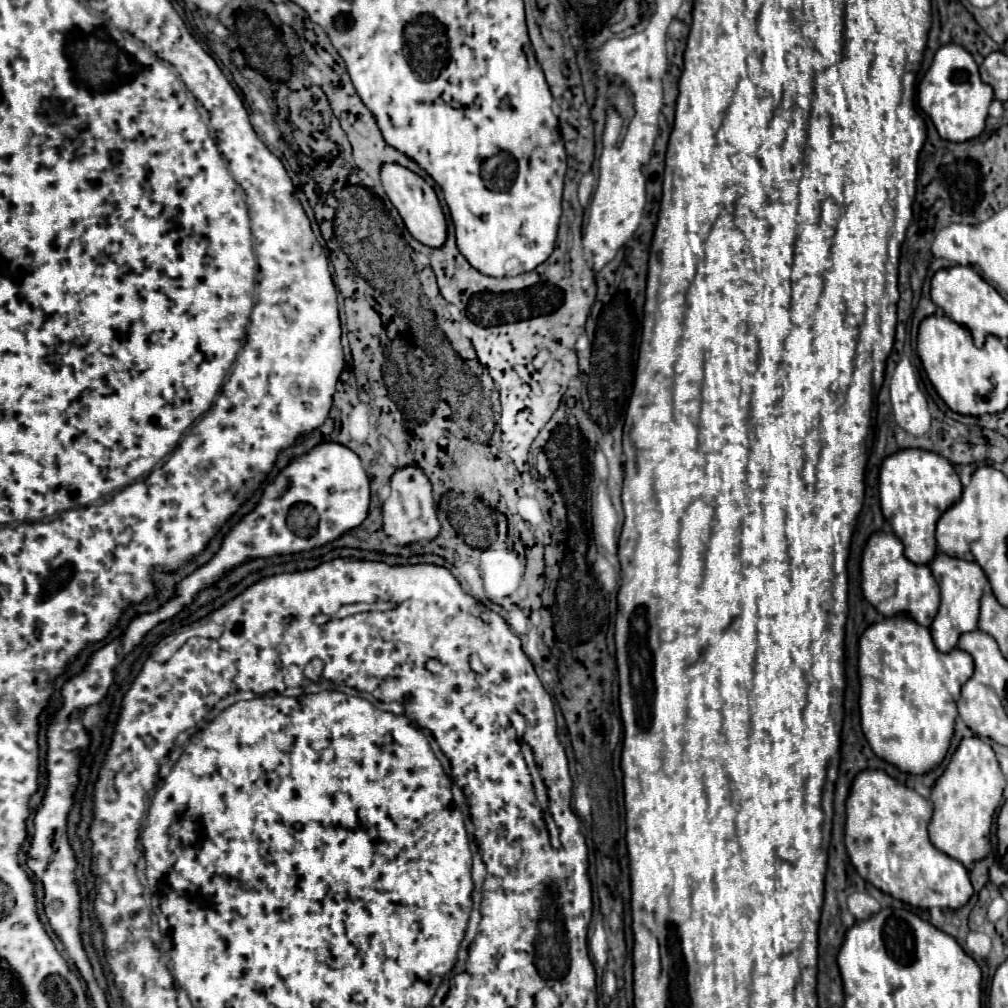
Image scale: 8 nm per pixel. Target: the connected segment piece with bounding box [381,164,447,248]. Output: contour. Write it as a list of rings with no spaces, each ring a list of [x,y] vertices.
[[[385,164],[381,168],[381,182],[383,182],[383,188],[385,188],[391,204],[397,208],[407,230],[411,232],[411,236],[429,248],[441,248],[441,244],[445,244],[445,240],[447,240],[447,220],[445,220],[441,204],[437,200],[435,190],[421,176],[413,174],[411,170],[407,170],[399,164]]]

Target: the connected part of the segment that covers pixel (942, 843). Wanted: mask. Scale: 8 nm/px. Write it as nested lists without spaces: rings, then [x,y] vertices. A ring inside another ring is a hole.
[[[967,736],[953,752],[951,762],[931,788],[933,818],[929,822],[929,836],[937,850],[963,862],[965,866],[989,854],[987,834],[991,830],[993,814],[1003,798],[1005,776],[999,768],[993,748],[979,736]]]

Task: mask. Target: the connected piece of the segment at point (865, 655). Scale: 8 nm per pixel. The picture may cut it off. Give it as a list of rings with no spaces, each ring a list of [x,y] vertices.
[[[901,612],[871,624],[859,640],[861,728],[873,752],[903,772],[923,774],[947,754],[961,684],[973,674],[973,658],[961,648],[939,652],[929,628]]]

